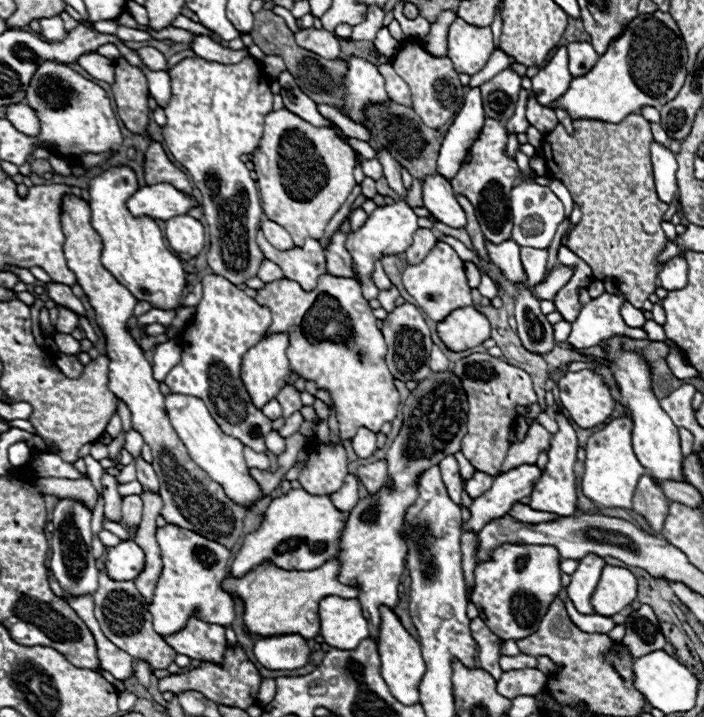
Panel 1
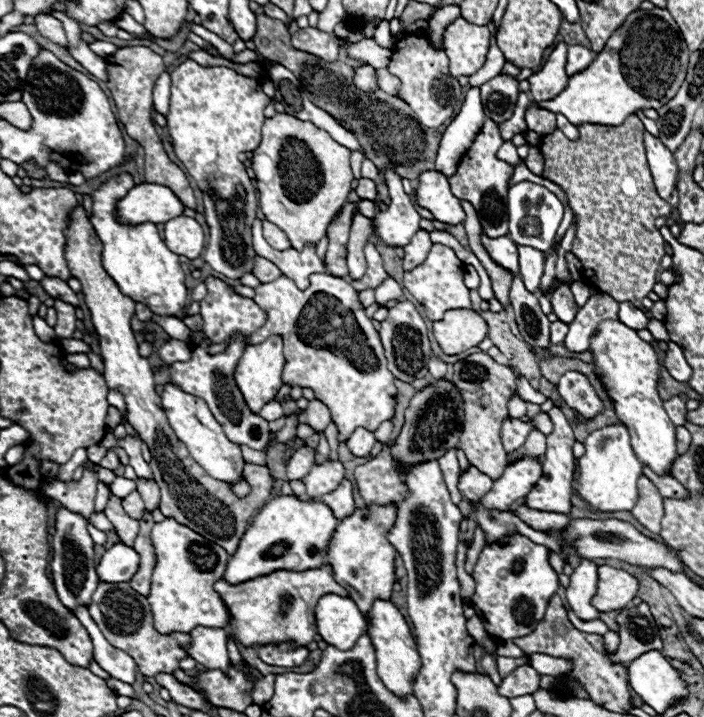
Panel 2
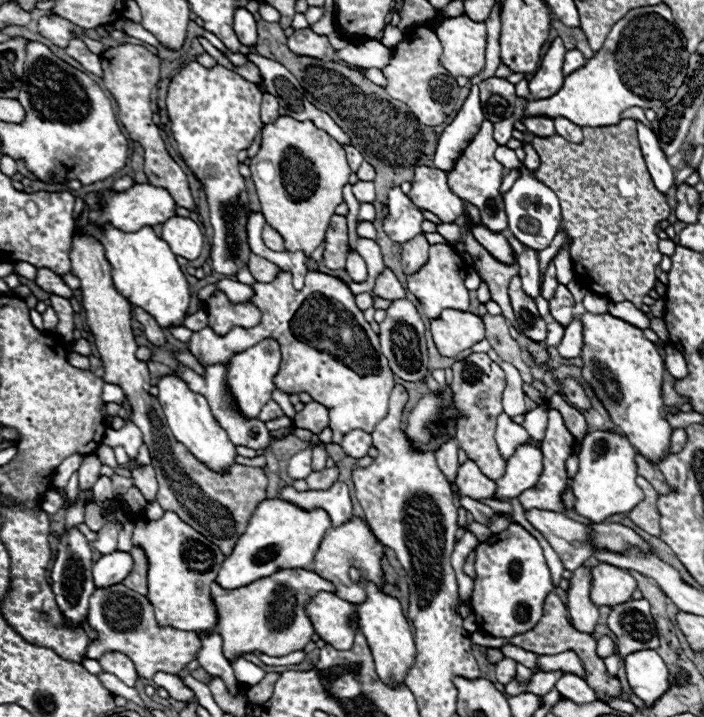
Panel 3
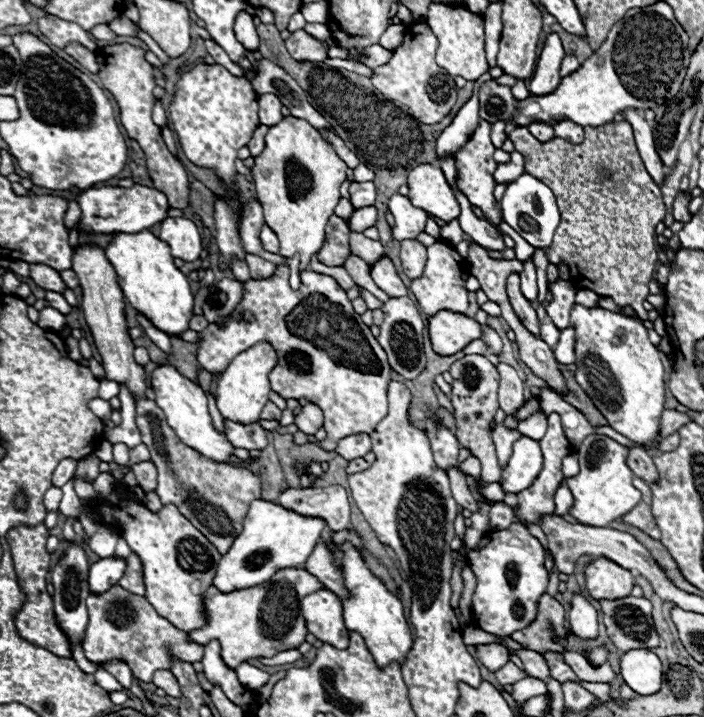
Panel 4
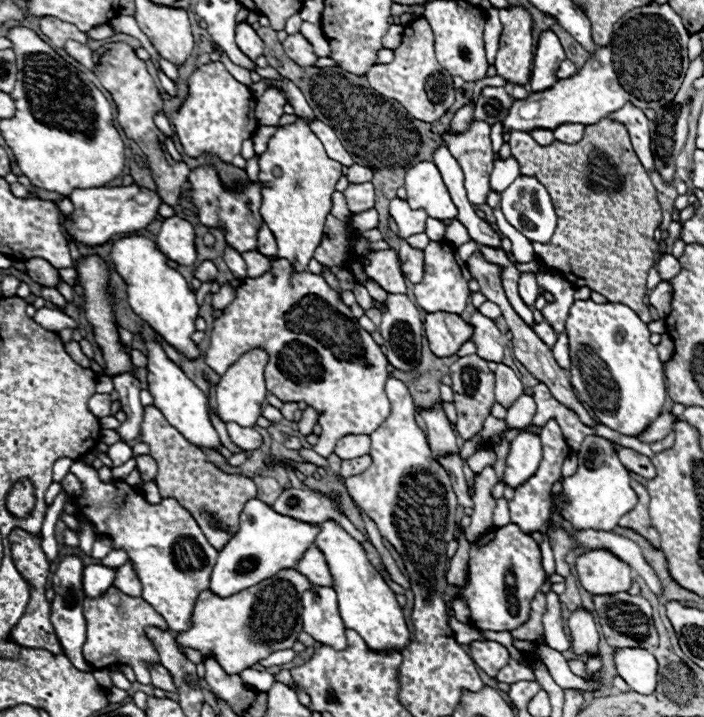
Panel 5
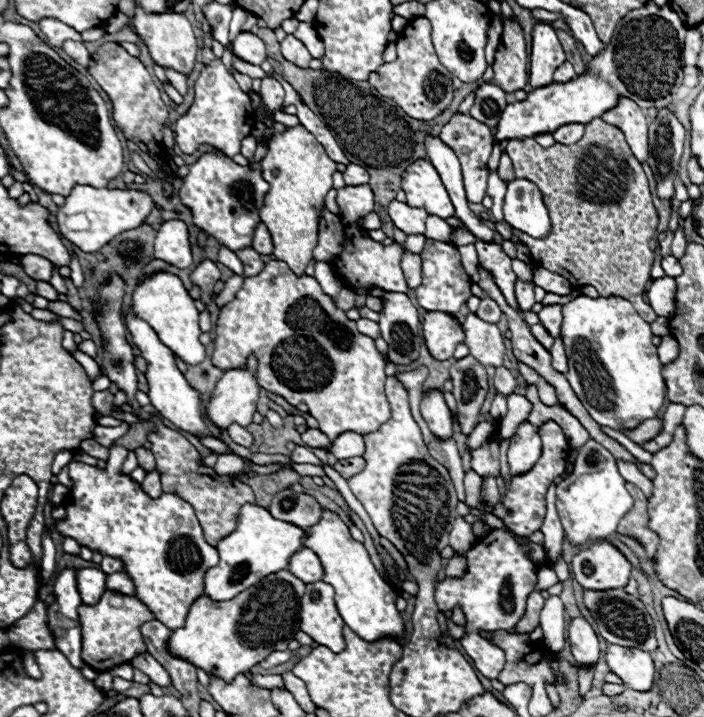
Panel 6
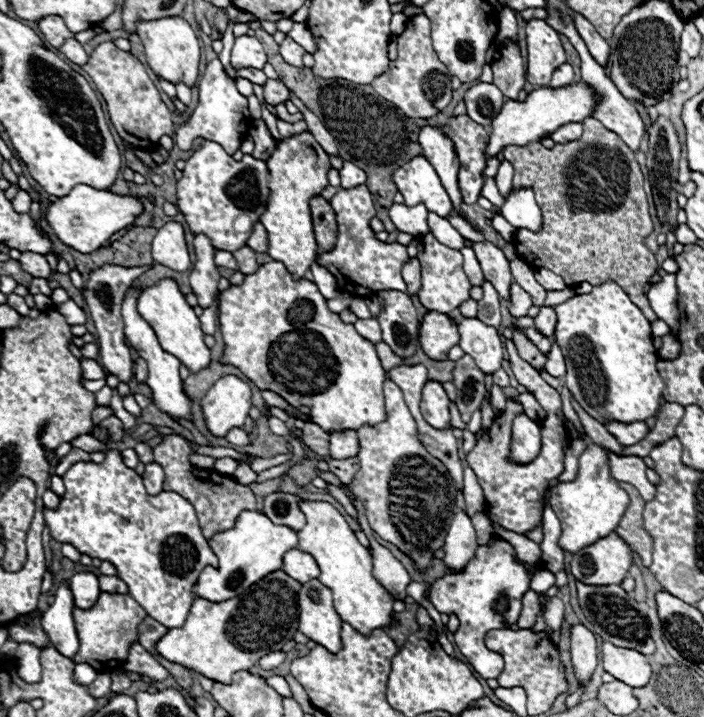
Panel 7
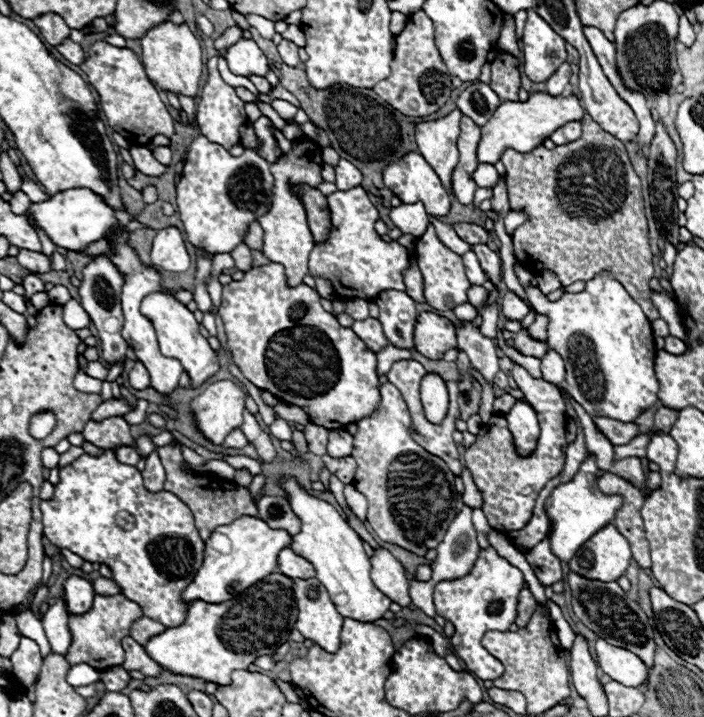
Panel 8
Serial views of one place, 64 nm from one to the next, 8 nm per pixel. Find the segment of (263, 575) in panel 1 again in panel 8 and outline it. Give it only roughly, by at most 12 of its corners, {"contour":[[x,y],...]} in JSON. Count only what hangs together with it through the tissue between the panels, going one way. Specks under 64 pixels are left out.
{"contour":[[292,578],[194,600],[144,648],[172,674],[226,686],[288,642]]}

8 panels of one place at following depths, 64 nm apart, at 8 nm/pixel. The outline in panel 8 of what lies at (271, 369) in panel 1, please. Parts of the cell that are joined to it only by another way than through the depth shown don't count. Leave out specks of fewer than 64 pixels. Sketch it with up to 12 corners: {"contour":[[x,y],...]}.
{"contour":[[210,384],[192,410],[200,432],[222,444],[242,424],[246,392]]}

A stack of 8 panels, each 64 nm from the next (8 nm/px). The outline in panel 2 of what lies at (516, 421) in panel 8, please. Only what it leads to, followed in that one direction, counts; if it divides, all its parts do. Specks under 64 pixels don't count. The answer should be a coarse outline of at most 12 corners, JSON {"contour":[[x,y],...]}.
{"contour":[[522,458],[506,466],[478,500],[510,510],[542,476],[542,464]]}

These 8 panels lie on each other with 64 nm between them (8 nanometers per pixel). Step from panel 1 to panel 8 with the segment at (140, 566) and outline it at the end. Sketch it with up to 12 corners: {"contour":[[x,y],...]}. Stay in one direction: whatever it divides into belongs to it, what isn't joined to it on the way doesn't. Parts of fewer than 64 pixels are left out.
{"contour":[[70,576],[64,582],[68,612],[90,610],[92,580]]}

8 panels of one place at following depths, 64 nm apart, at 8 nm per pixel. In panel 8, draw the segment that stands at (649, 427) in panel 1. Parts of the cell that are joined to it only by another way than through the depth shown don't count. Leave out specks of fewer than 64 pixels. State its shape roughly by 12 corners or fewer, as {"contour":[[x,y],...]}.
{"contour":[[612,274],[550,302],[548,346],[590,414],[634,422],[658,402],[650,320]]}

